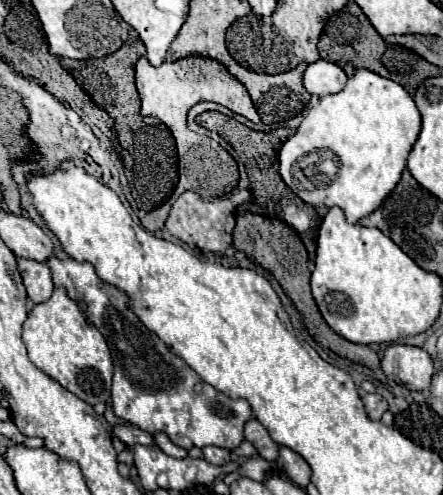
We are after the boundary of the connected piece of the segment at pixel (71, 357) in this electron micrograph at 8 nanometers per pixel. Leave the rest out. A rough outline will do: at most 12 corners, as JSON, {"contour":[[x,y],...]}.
{"contour":[[66,288],[22,324],[36,368],[108,402],[112,360]]}

